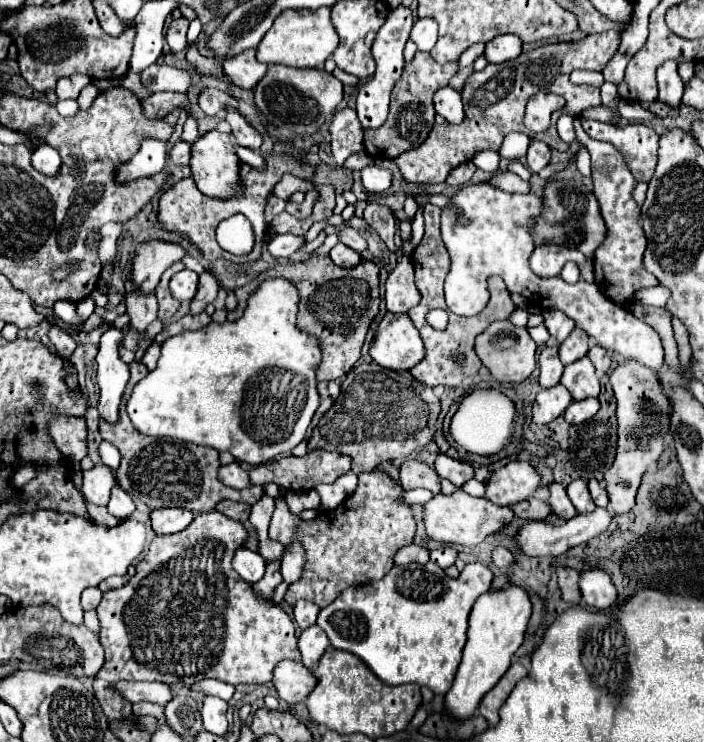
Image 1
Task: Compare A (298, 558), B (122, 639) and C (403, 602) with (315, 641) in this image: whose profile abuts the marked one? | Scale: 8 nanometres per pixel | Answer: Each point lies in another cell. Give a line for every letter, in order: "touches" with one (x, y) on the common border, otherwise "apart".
A: apart
B: touches (299, 650)
C: touches (324, 632)

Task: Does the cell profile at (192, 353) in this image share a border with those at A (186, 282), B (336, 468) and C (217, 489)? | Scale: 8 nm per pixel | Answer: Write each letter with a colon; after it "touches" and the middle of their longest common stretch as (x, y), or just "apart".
A: apart
B: touches (264, 462)
C: touches (159, 436)

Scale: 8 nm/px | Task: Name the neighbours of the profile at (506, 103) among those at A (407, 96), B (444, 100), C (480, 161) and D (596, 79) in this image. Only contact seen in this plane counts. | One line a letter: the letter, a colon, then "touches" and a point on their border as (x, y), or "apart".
A: touches (416, 144)
B: touches (463, 111)
C: touches (484, 149)
D: touches (581, 69)

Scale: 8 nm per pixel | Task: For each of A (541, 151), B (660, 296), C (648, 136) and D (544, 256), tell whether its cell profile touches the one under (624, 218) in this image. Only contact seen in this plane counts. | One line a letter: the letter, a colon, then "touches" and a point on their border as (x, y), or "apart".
A: apart
B: touches (643, 287)
C: touches (616, 148)
D: touches (593, 269)

